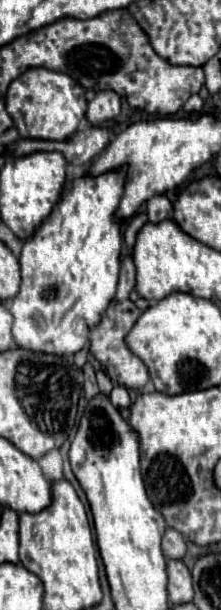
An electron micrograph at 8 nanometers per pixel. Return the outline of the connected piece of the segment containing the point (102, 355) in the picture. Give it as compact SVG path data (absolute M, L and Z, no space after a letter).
M127 255L123 261L121 261L121 275L119 275L119 285L117 285L117 293L113 297L113 301L109 303L109 309L105 311L103 315L103 321L101 325L97 325L91 333L91 353L93 357L105 365L107 373L111 375L113 381L117 381L119 385L127 387L127 389L141 389L145 387L145 383L149 381L149 371L145 367L145 363L131 353L131 349L127 347L125 343L125 337L127 333L131 331L131 327L137 323L141 311L137 309L137 305L129 299L129 293L135 289L135 265L133 265L133 259L131 255Z

